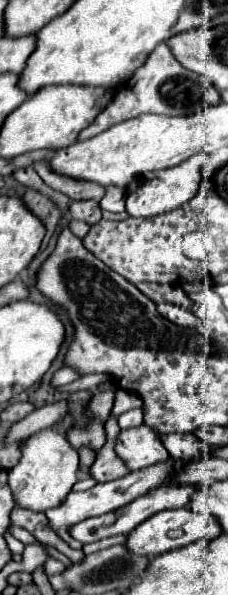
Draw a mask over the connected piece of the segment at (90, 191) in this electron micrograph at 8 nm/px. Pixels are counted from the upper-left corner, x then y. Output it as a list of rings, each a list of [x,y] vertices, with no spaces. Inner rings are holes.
[[[48,160],[36,162],[34,168],[50,188],[66,194],[70,200],[100,200],[106,192],[102,190],[102,186],[96,186],[92,182],[78,182],[78,180],[70,180],[70,178],[62,178],[54,174],[48,166]]]

